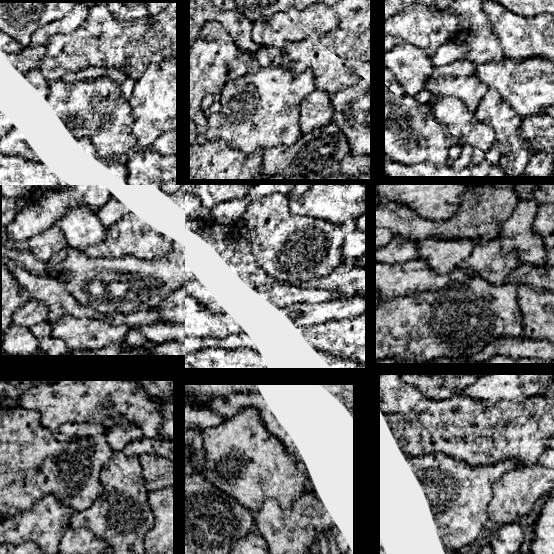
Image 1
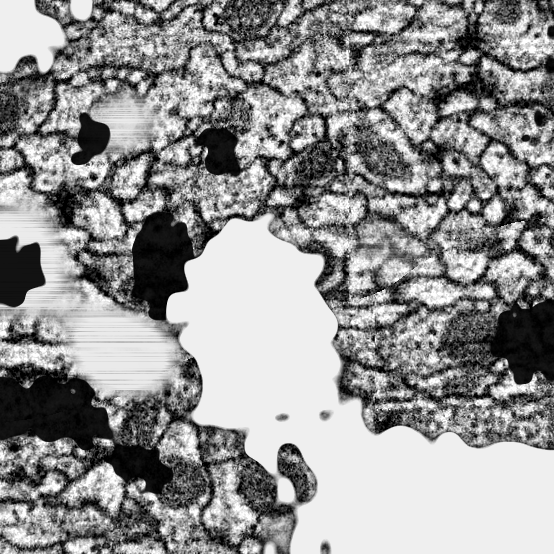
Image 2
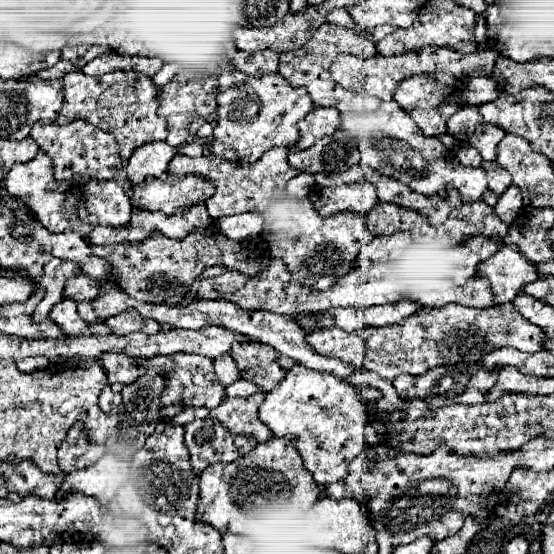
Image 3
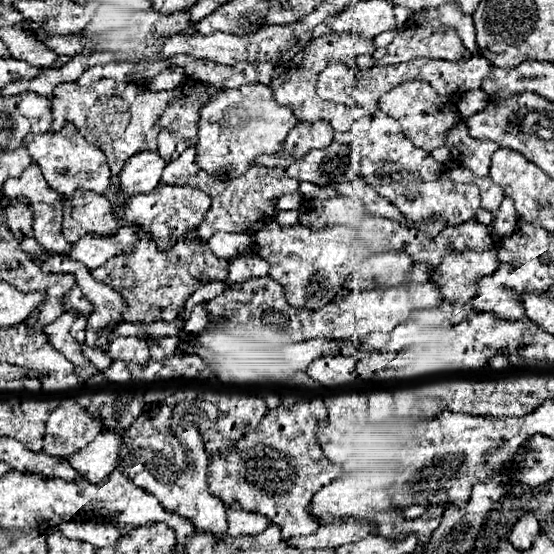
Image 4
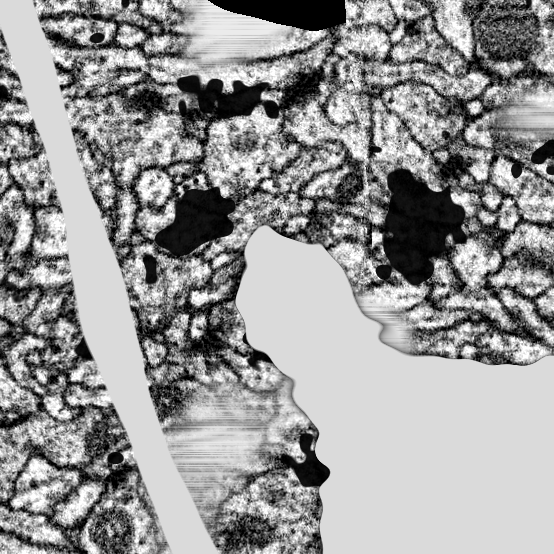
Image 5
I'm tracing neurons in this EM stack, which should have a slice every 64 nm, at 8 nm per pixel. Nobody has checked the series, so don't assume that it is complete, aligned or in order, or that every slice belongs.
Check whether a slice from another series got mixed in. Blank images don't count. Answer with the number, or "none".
none

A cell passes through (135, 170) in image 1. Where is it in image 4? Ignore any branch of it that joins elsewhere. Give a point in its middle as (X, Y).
(245, 204)

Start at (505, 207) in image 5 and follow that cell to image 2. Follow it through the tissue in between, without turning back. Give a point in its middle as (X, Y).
(494, 212)

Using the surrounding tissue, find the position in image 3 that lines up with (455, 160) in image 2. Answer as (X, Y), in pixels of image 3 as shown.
(468, 155)

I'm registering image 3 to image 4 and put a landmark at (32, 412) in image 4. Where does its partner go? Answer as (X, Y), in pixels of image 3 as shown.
(44, 427)

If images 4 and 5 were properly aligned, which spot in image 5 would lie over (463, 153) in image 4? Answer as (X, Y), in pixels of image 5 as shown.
(462, 160)

